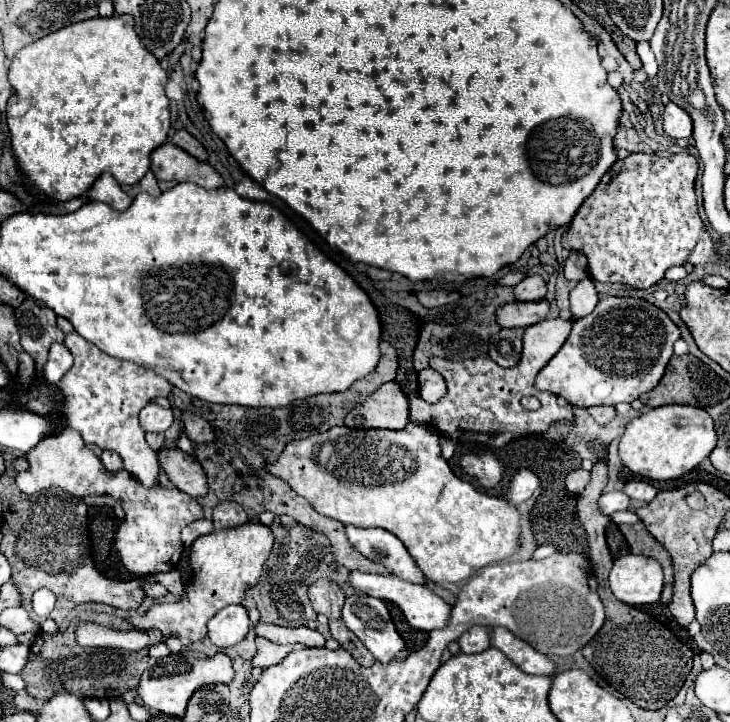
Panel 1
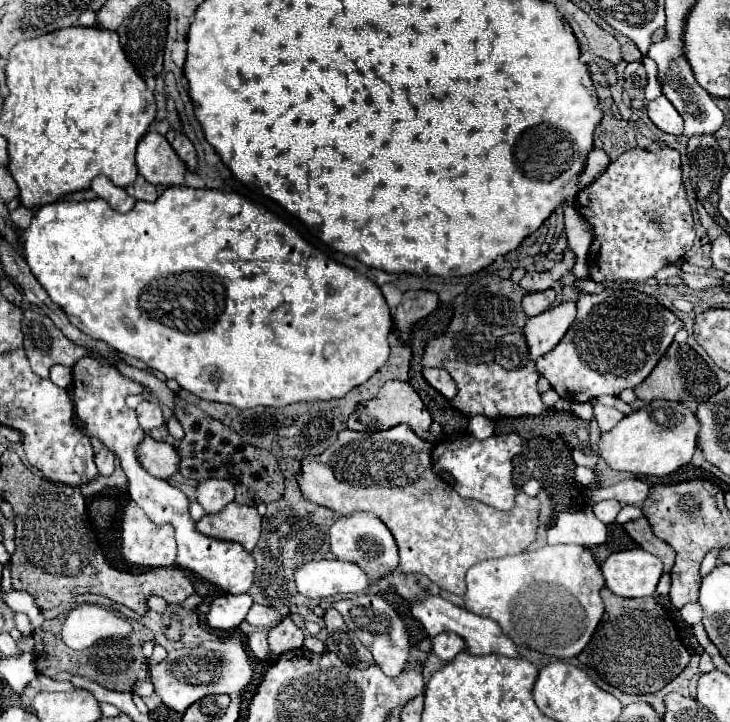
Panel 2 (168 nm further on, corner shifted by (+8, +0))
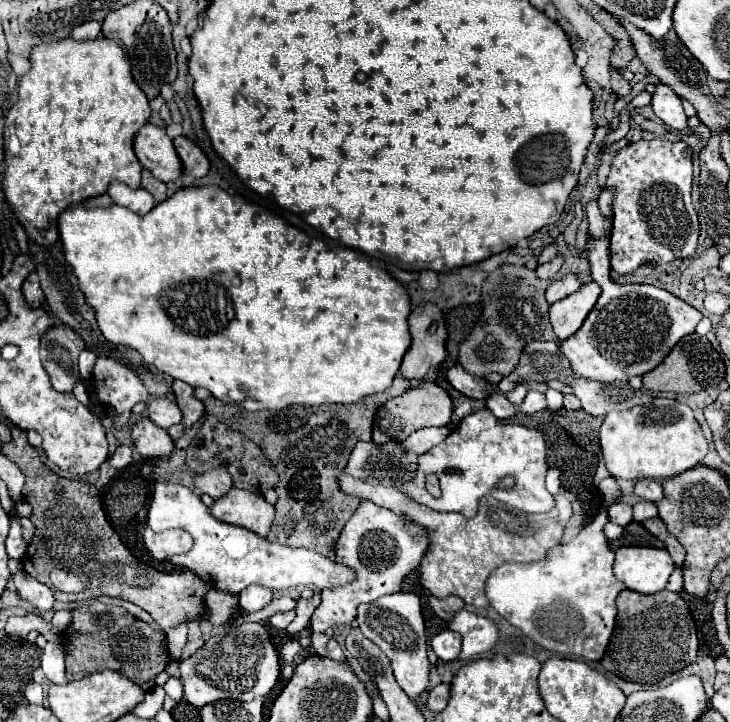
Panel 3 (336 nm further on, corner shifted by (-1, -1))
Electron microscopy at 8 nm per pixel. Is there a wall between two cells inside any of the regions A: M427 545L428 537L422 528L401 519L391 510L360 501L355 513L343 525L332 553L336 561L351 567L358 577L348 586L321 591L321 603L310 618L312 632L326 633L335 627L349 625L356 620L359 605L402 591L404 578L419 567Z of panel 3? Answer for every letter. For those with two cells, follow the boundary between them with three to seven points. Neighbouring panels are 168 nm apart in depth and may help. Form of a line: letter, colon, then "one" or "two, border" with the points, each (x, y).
A: one

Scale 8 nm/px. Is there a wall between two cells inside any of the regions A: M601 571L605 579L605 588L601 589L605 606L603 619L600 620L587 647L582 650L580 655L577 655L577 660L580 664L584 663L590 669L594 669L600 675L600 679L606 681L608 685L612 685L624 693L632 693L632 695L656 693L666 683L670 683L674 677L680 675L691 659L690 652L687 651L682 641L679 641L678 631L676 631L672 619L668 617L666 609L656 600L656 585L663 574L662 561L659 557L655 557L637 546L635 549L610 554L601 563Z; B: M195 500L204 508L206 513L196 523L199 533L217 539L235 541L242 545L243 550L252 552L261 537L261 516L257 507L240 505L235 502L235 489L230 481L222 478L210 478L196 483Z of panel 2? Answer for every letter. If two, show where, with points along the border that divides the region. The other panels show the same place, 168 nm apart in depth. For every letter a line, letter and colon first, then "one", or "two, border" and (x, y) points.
A: two, border (605, 588), (619, 596), (625, 597), (640, 597), (654, 594)
B: two, border (234, 501), (232, 500), (218, 512), (206, 513)

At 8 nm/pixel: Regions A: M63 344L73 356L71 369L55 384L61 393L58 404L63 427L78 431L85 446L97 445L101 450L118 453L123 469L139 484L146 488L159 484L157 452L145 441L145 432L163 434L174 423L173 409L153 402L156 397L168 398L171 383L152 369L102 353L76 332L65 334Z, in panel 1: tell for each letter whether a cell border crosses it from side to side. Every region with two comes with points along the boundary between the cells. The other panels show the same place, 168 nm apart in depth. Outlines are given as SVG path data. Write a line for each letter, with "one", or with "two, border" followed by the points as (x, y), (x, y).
A: two, border (152, 402), (149, 402), (138, 414), (139, 425), (145, 431)

